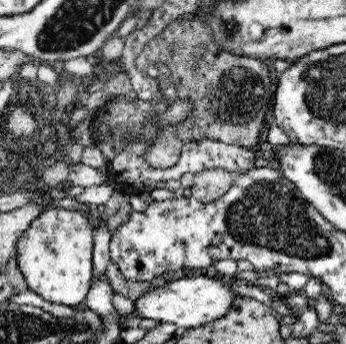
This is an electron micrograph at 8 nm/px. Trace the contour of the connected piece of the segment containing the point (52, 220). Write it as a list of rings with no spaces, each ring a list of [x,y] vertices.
[[[49,207],[18,238],[17,262],[29,290],[52,304],[82,306],[93,282],[93,230],[86,213]]]

